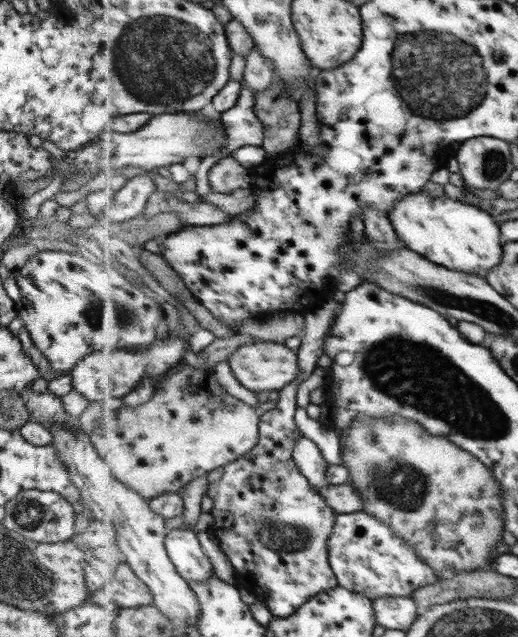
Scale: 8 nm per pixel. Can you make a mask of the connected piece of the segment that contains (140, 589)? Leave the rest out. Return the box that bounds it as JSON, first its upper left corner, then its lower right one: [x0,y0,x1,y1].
[87,562,154,608]

